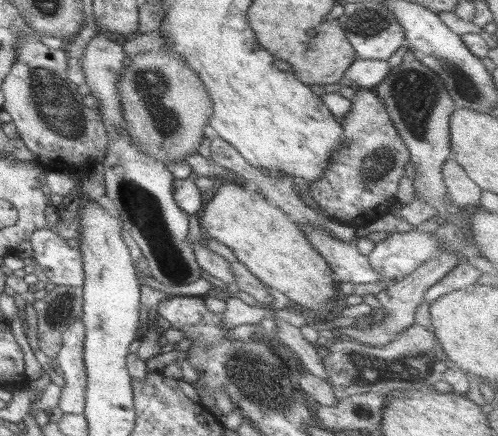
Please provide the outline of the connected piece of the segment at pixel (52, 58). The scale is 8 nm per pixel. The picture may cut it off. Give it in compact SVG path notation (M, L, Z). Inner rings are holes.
M22 35L14 62L3 78L1 109L12 117L19 138L45 170L81 176L96 162L103 162L110 143L102 117L84 105L77 85L68 79L68 60L65 48L50 48L36 35Z

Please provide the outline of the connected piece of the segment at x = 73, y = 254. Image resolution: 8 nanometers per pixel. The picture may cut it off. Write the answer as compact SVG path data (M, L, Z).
M46 227L35 230L30 246L34 255L30 260L58 286L83 286L84 271L80 250L70 248L67 240Z

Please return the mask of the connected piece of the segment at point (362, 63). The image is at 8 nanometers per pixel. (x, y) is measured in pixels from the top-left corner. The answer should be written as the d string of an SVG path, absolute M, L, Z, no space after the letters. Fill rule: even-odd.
M357 58L346 70L343 82L357 88L369 89L384 80L390 67L387 60Z

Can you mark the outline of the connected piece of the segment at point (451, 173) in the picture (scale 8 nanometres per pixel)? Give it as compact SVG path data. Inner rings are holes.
M448 157L444 162L442 175L448 191L447 198L456 208L466 209L480 204L482 189L470 180L454 157Z

